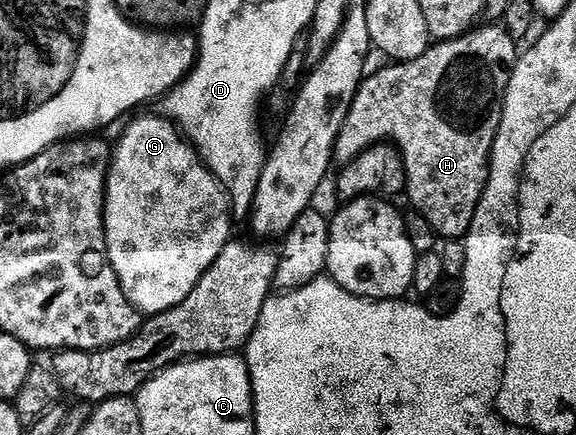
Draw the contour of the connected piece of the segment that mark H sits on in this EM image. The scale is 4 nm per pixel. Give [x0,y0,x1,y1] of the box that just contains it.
[335,25,521,240]

